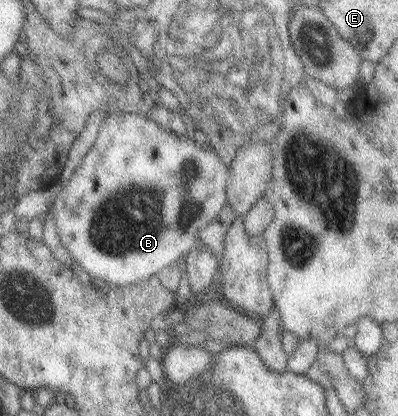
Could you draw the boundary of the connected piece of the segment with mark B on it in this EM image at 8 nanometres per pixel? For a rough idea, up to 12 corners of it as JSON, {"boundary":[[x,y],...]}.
{"boundary":[[106,113],[56,235],[104,285],[151,278],[225,206],[227,168]]}

